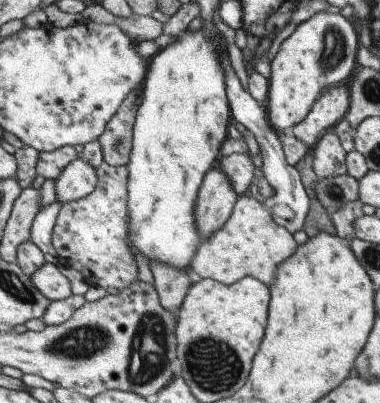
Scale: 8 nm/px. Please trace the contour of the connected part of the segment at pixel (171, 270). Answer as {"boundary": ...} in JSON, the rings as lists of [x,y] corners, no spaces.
{"boundary":[[[153,260],[150,269],[160,302],[165,309],[177,315],[185,294],[191,286],[185,269],[171,267],[159,260]]]}

